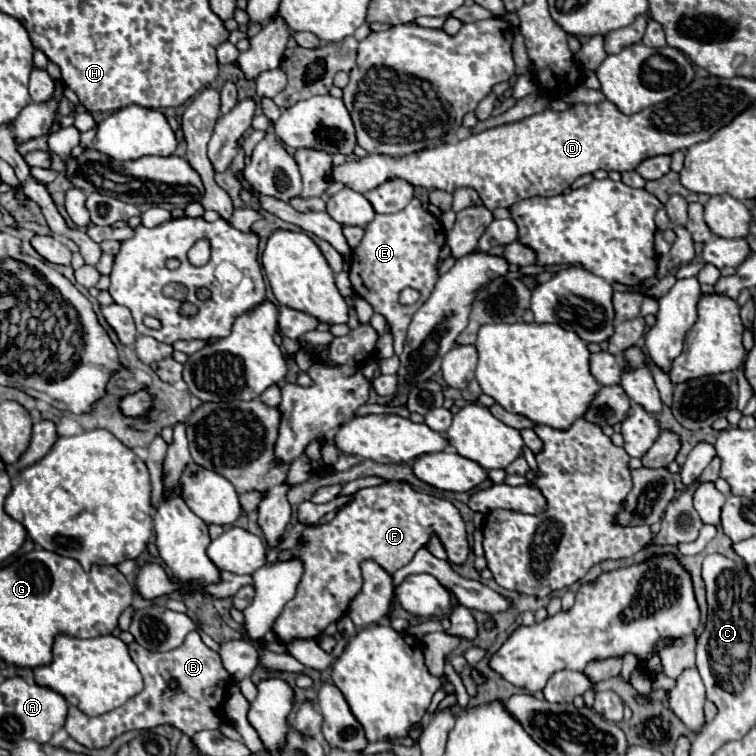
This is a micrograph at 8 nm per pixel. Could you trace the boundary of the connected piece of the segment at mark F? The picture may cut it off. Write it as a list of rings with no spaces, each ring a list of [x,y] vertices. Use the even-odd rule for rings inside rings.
[[[401,481],[365,487],[353,493],[329,523],[305,527],[303,541],[291,553],[303,563],[303,577],[297,585],[295,597],[285,605],[273,625],[279,641],[315,639],[327,629],[327,625],[339,621],[363,587],[363,561],[371,559],[393,575],[397,569],[411,563],[415,553],[427,547],[433,537],[441,541],[451,565],[463,565],[467,561],[469,541],[465,521],[451,501],[417,493],[411,485]]]

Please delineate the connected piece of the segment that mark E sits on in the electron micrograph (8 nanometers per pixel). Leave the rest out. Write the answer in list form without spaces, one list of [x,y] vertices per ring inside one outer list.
[[[417,197],[411,199],[411,203],[391,215],[375,215],[375,219],[365,227],[365,235],[361,243],[351,253],[351,269],[349,279],[355,289],[355,293],[365,299],[375,313],[383,315],[391,335],[395,353],[401,355],[405,339],[407,339],[407,327],[413,317],[413,307],[399,303],[399,293],[405,287],[413,287],[421,293],[421,303],[415,305],[421,307],[425,299],[429,299],[435,281],[437,281],[437,263],[439,263],[439,251],[445,243],[445,229],[437,217],[433,217],[429,211],[421,207],[421,201]]]

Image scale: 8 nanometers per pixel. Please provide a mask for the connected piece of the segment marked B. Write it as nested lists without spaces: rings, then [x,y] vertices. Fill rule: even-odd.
[[[197,631],[189,633],[185,643],[177,649],[171,649],[171,651],[165,651],[165,653],[153,653],[153,651],[147,651],[145,647],[141,647],[137,641],[129,643],[129,655],[131,659],[137,663],[143,679],[145,679],[145,689],[131,697],[125,705],[113,709],[113,711],[107,711],[103,715],[97,715],[97,717],[89,717],[85,715],[83,711],[79,711],[77,707],[69,707],[69,715],[67,715],[67,723],[65,723],[65,731],[77,741],[81,743],[83,747],[87,749],[101,749],[101,747],[107,747],[111,745],[111,741],[115,737],[119,737],[121,733],[125,731],[133,731],[133,729],[155,729],[159,725],[171,725],[171,727],[177,727],[183,735],[193,735],[201,729],[217,729],[221,723],[223,723],[223,703],[225,703],[225,695],[227,695],[227,687],[231,683],[231,675],[223,669],[221,665],[221,657],[209,649]],[[171,681],[177,681],[179,683],[179,689],[171,689]]]

